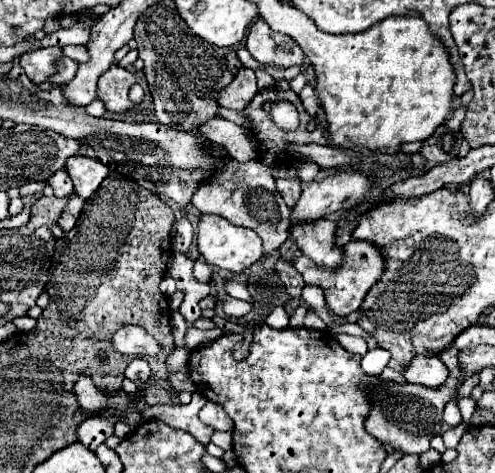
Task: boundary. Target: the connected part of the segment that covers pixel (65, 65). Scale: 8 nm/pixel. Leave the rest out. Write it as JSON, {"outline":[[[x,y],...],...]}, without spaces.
{"outline":[[[62,58],[62,64],[60,64],[58,74],[54,74],[54,76],[50,78],[50,82],[54,82],[54,84],[70,82],[70,80],[74,80],[76,70],[78,70],[78,62],[74,62],[74,60],[70,60],[70,58]]]}

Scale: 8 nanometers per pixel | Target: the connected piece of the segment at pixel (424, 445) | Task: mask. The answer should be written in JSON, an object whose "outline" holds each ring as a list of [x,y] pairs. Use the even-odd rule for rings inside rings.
{"outline":[[[452,344],[439,356],[449,371],[448,380],[438,390],[416,386],[416,384],[390,384],[390,388],[382,388],[378,396],[374,396],[374,408],[370,410],[370,418],[366,420],[366,430],[378,440],[390,444],[394,450],[402,454],[422,454],[430,450],[430,438],[442,430],[442,408],[446,402],[450,402],[456,396],[456,390],[460,384],[454,384],[458,380],[458,348]],[[380,398],[394,398],[384,408],[380,408]]]}

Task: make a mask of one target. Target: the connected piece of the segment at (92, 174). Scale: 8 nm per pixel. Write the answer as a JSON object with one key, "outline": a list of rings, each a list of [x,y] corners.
{"outline":[[[72,156],[66,162],[66,170],[74,182],[74,192],[84,200],[88,200],[98,190],[100,182],[108,174],[108,168],[100,160],[88,156]]]}

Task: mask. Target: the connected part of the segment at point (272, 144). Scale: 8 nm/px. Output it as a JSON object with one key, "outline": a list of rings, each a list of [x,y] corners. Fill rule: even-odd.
{"outline":[[[278,88],[262,90],[262,92],[258,92],[258,94],[252,98],[252,102],[246,106],[244,112],[246,112],[246,116],[248,116],[250,124],[252,124],[252,128],[250,128],[250,136],[252,136],[254,144],[256,144],[258,154],[260,154],[258,160],[260,160],[262,164],[266,162],[266,166],[270,166],[270,168],[292,168],[292,166],[296,166],[296,164],[300,162],[298,156],[294,156],[294,154],[288,152],[288,148],[290,148],[292,144],[312,144],[312,142],[316,142],[316,144],[330,144],[330,140],[328,140],[328,128],[322,126],[320,120],[318,120],[316,116],[312,118],[312,116],[304,110],[302,100],[300,100],[300,96],[298,96],[294,90],[278,90]],[[272,98],[284,98],[284,100],[290,100],[290,102],[298,108],[298,114],[300,114],[300,128],[298,128],[298,130],[294,130],[294,132],[284,132],[284,130],[280,130],[280,128],[274,126],[274,122],[270,120],[270,116],[262,110],[262,104],[264,104],[266,100],[272,100]],[[310,120],[316,122],[316,130],[314,130],[314,132],[308,132],[308,130],[306,130]]]}

